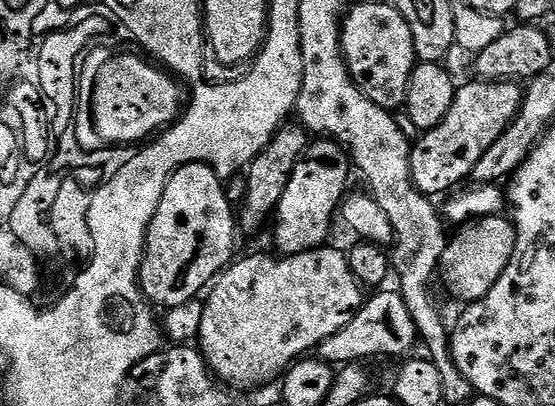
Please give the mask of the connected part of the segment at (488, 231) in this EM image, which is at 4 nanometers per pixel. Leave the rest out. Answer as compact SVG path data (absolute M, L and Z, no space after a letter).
M497 216L495 218L481 218L471 224L465 225L459 231L457 238L453 237L444 249L444 255L440 257L439 277L444 277L444 286L456 298L461 298L461 303L471 304L479 302L486 297L490 288L498 284L498 276L506 272L506 264L510 264L510 256L514 250L514 240L516 239L516 228L507 217Z

